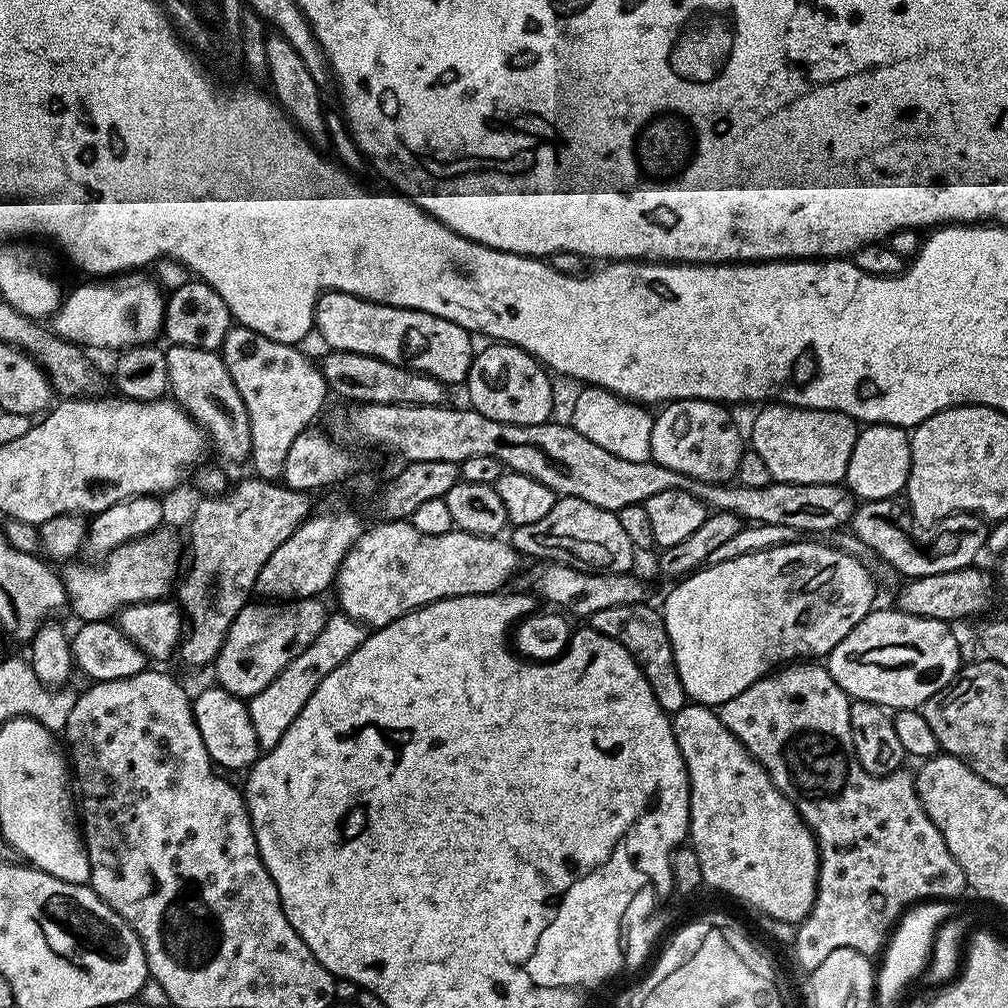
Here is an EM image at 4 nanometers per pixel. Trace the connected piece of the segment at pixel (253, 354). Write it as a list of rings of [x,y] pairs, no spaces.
[[[233,326],[226,334],[222,355],[224,365],[234,378],[234,386],[238,386],[238,394],[242,394],[242,402],[246,406],[246,414],[250,422],[250,442],[252,443],[252,454],[250,465],[257,477],[261,480],[279,481],[284,474],[284,463],[286,453],[290,451],[290,445],[298,434],[302,434],[309,427],[308,424],[324,408],[324,403],[330,397],[330,389],[323,371],[312,365],[308,356],[300,353],[299,347],[274,342],[262,334],[258,334],[249,328]]]

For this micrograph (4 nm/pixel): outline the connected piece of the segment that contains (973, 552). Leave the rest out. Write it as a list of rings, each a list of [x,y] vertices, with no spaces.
[[[870,500],[861,503],[853,512],[850,521],[851,532],[862,542],[866,542],[887,562],[889,569],[898,571],[904,578],[946,574],[973,567],[976,555],[986,548],[989,529],[985,521],[975,512],[958,512],[941,520],[931,530],[924,530],[916,540],[918,525],[903,503],[892,500]]]

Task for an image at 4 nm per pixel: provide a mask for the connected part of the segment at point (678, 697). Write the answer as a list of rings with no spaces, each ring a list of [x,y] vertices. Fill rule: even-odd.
[[[645,602],[630,606],[606,606],[606,610],[598,610],[598,614],[590,618],[590,626],[595,632],[614,638],[631,654],[634,662],[638,662],[642,674],[646,674],[646,682],[650,682],[650,690],[654,690],[658,706],[671,714],[682,710],[690,701],[682,686],[682,678],[678,678],[678,666],[674,662],[674,650],[670,646],[670,634],[666,634],[664,617],[650,605]]]

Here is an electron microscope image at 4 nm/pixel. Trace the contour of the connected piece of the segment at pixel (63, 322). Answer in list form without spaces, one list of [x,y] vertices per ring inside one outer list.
[[[121,274],[107,278],[92,278],[89,284],[80,284],[72,293],[65,295],[60,301],[60,308],[51,317],[50,327],[56,335],[71,344],[79,344],[85,349],[92,348],[140,348],[143,344],[150,344],[161,335],[164,327],[165,293],[155,279],[147,280],[144,274]]]

